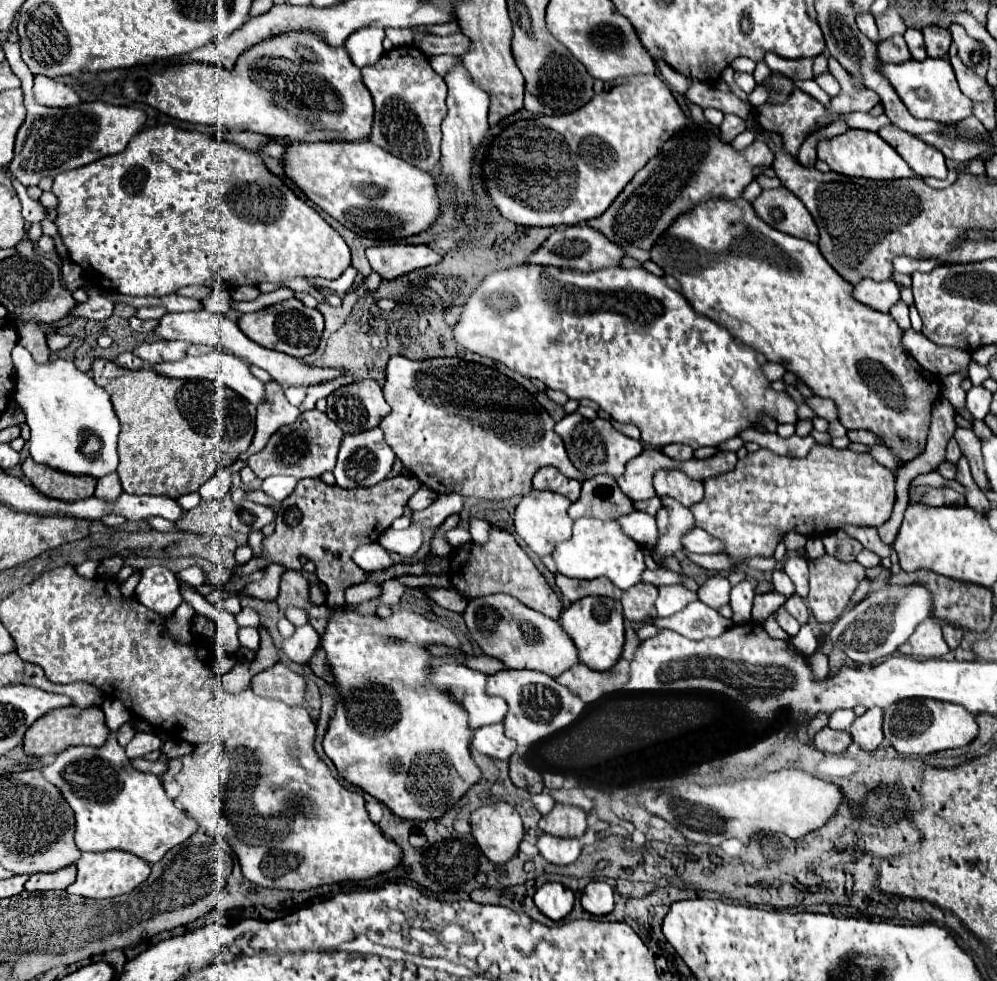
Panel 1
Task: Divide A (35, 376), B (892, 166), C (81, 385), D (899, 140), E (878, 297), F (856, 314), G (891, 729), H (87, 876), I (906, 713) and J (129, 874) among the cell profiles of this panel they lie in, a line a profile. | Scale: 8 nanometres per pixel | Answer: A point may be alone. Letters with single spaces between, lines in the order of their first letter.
A C
B
D
E
F
G I
H J

